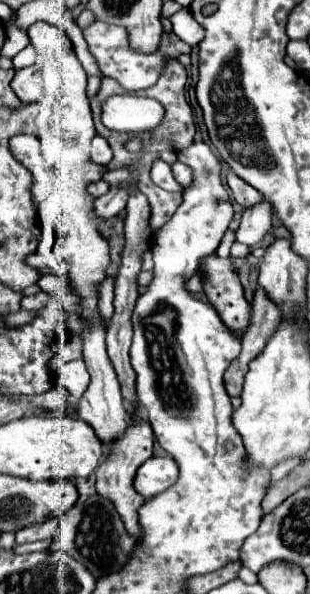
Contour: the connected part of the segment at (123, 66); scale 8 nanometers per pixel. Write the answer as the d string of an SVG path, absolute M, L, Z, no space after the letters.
M94 20L90 26L82 28L82 34L84 34L84 40L88 42L90 52L96 58L96 64L98 64L102 76L114 78L128 92L138 92L138 90L154 86L156 80L160 78L160 72L164 72L166 62L176 60L178 56L192 52L192 46L182 42L174 32L162 32L160 46L154 54L140 54L140 52L132 50L132 46L128 42L128 30L124 30L124 26Z

